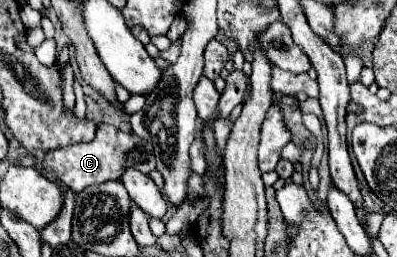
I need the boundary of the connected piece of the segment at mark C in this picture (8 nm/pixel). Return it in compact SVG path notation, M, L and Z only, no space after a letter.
M102 123L98 127L94 141L74 143L74 145L50 151L44 161L44 167L56 171L60 175L62 183L72 187L72 191L76 191L76 193L84 191L90 185L100 185L100 183L116 179L122 171L122 165L134 167L142 173L152 171L154 169L154 147L132 133L122 133L122 131L114 129L108 123Z

